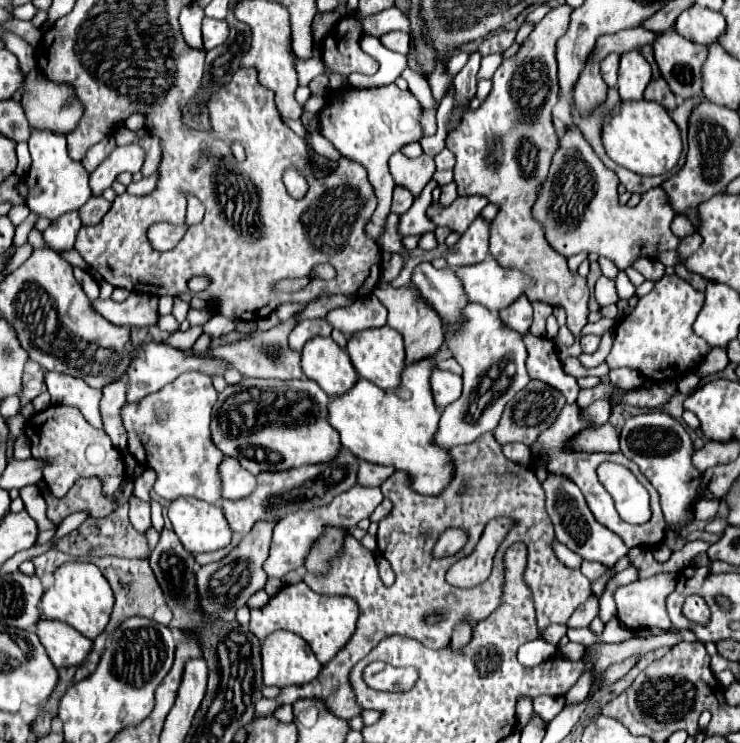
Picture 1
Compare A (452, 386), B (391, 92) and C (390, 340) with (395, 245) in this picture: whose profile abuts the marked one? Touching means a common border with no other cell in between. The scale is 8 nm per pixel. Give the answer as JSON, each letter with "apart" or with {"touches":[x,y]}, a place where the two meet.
{"A":"apart","B":{"touches":[383,226]},"C":"apart"}

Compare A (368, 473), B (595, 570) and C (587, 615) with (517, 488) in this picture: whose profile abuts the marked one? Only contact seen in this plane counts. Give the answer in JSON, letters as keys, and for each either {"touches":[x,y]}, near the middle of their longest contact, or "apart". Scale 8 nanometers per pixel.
{"A":{"touches":[386,479]},"B":{"touches":[585,575]},"C":{"touches":[577,607]}}

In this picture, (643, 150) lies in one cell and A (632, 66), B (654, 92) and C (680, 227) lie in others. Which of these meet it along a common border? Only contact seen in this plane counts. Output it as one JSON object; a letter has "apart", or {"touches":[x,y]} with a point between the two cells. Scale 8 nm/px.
{"A":{"touches":[631,100]},"B":{"touches":[658,103]},"C":"apart"}

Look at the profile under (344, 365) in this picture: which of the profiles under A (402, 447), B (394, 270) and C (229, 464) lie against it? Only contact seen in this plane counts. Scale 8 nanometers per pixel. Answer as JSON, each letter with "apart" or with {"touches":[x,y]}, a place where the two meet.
{"A":{"touches":[346,391]},"B":"apart","C":"apart"}

